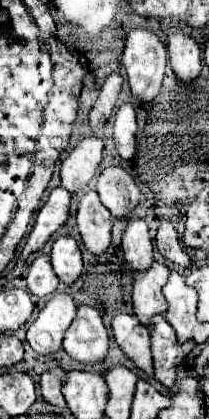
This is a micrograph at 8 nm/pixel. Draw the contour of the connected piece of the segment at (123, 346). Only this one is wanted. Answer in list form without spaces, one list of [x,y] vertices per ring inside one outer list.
[[[113,311],[113,335],[119,349],[141,369],[145,375],[153,377],[153,355],[151,355],[151,341],[149,329],[143,327],[137,317],[131,317],[121,311]]]

